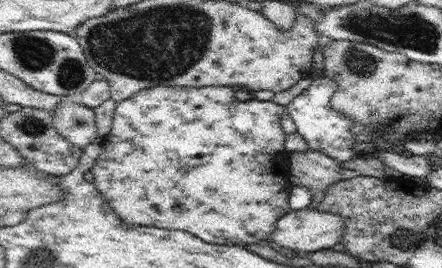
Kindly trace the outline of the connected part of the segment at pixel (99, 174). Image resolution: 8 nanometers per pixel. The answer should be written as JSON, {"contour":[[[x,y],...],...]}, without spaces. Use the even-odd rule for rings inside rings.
{"contour":[[[158,85],[152,89],[144,89],[138,95],[134,95],[132,99],[126,99],[116,105],[118,107],[114,111],[112,131],[110,131],[110,135],[104,137],[104,153],[96,161],[96,167],[92,169],[90,177],[96,183],[96,187],[102,189],[102,193],[106,193],[106,201],[110,201],[110,205],[114,205],[118,215],[130,227],[154,225],[154,227],[162,227],[162,229],[182,229],[182,231],[194,233],[196,237],[202,237],[202,241],[210,241],[210,243],[218,243],[218,245],[246,245],[246,243],[262,243],[262,241],[270,239],[270,235],[276,231],[276,221],[282,215],[292,211],[288,205],[288,197],[290,197],[290,189],[292,189],[288,185],[290,153],[284,149],[286,135],[280,129],[280,117],[286,111],[282,105],[278,105],[274,101],[258,101],[256,97],[248,99],[248,101],[236,101],[232,87],[218,87],[218,85],[204,87],[204,93],[202,93],[202,87],[180,89],[180,87]]]}

